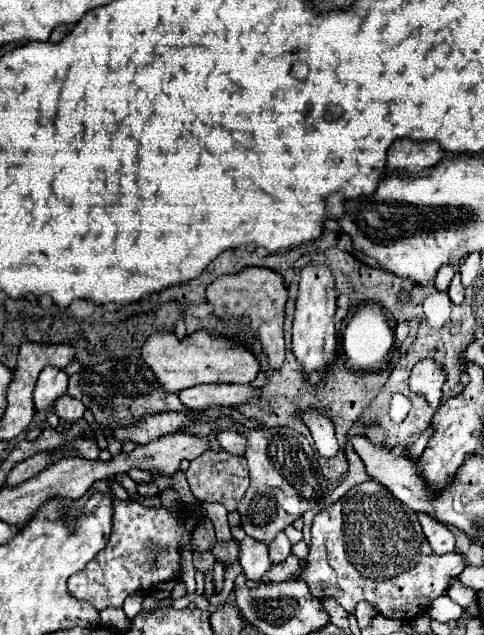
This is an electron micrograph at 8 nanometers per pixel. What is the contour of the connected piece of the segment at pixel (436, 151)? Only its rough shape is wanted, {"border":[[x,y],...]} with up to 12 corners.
{"border":[[396,140],[386,172],[420,172],[444,158],[436,142]]}

